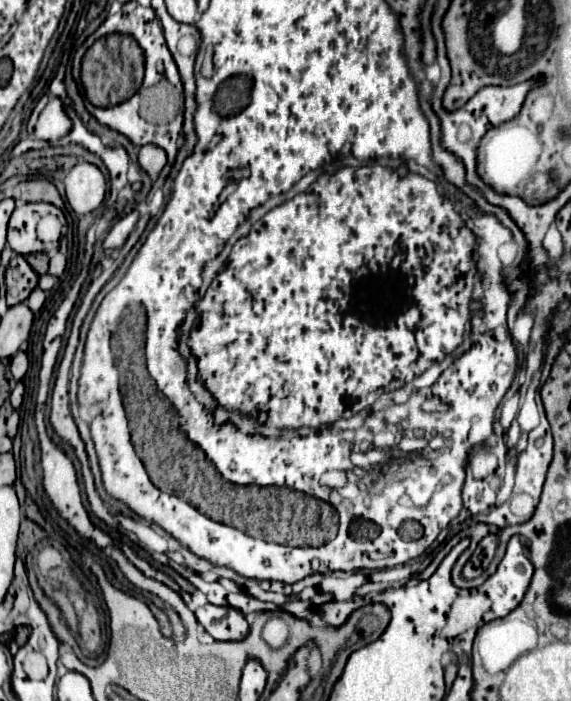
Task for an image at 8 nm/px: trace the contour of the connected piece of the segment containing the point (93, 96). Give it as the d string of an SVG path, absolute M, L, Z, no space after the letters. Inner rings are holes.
M110 33L100 37L84 55L82 59L82 71L80 71L80 81L86 93L86 99L94 105L94 107L114 107L120 105L124 101L128 101L132 95L136 95L136 91L140 89L142 81L144 81L144 51L138 45L138 41L132 35L126 33ZM110 49L116 49L116 59L112 55Z

